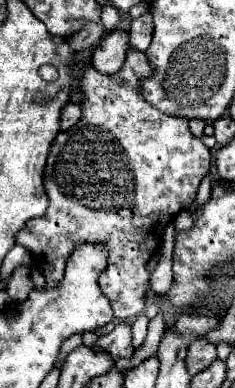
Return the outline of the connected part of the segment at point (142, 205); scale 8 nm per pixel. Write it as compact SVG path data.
M134 49L126 53L126 63L116 73L116 77L100 77L100 73L92 65L86 65L82 69L82 117L78 125L56 135L44 169L44 189L50 205L42 217L30 219L16 235L16 243L24 245L30 251L32 265L44 273L46 289L60 285L66 261L76 245L104 245L108 249L108 265L100 273L98 283L102 293L108 297L118 321L130 321L144 313L144 295L150 291L150 271L146 269L146 263L158 255L166 225L196 199L198 185L210 171L212 161L210 149L190 133L188 119L164 115L140 95L140 83L150 75L152 67L148 63L148 57Z

